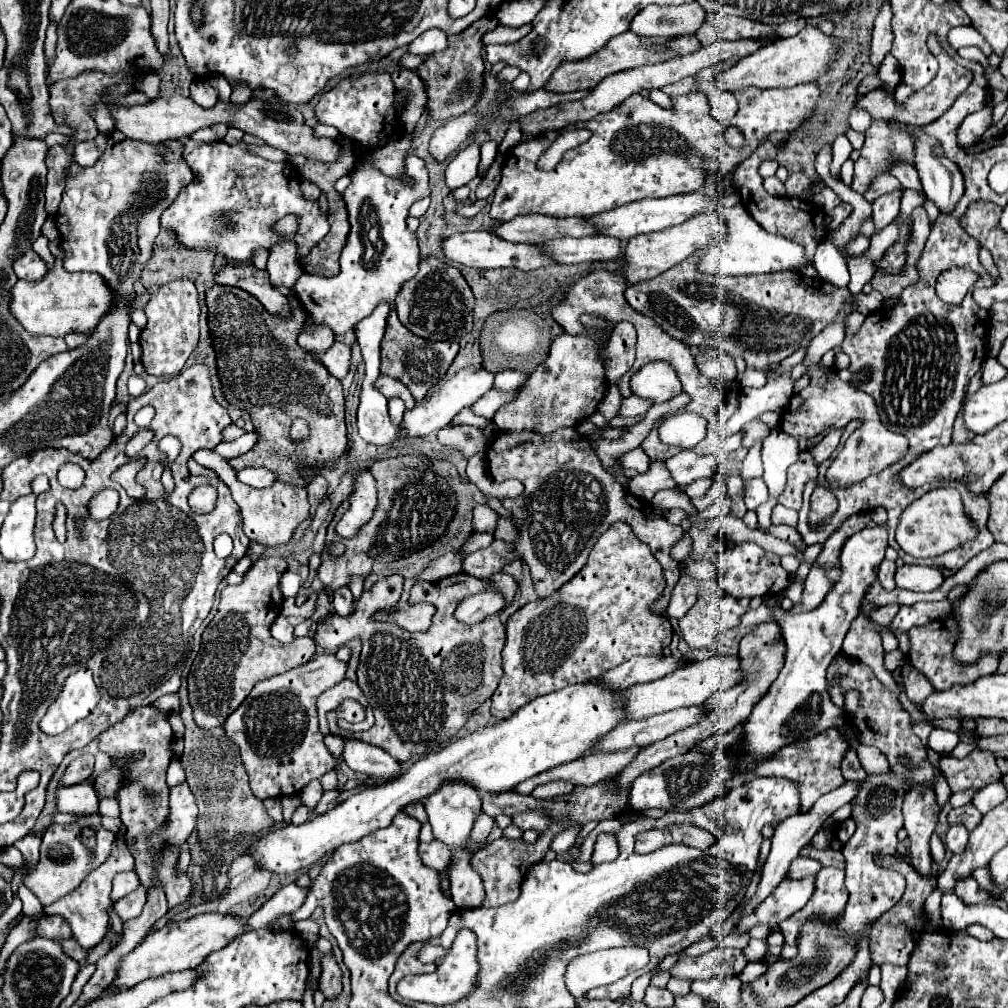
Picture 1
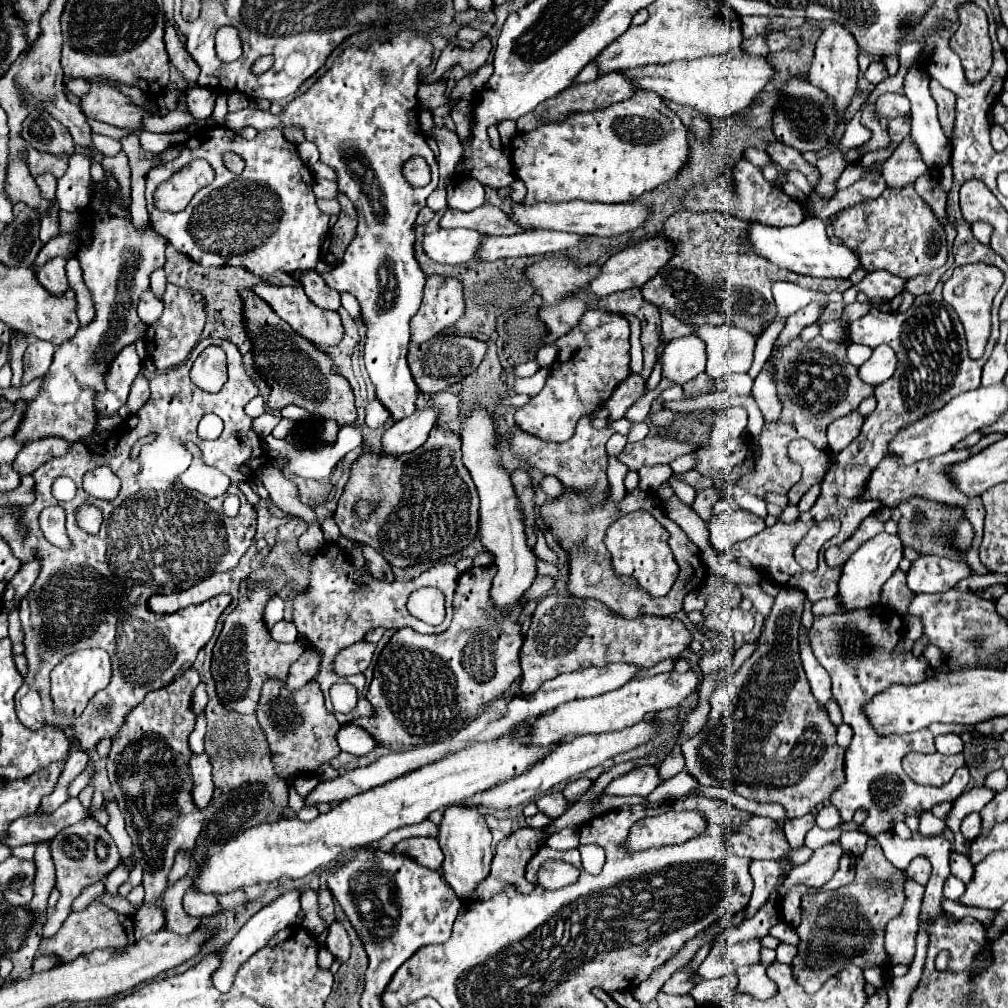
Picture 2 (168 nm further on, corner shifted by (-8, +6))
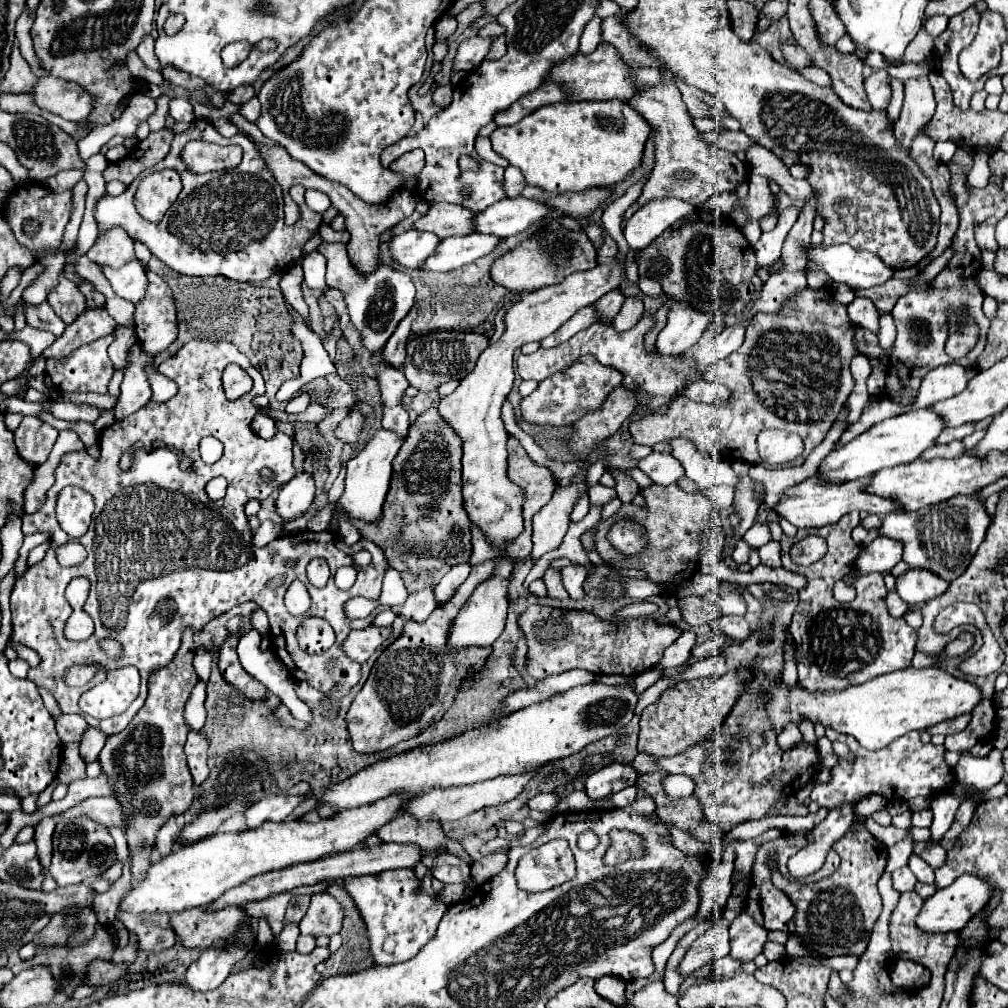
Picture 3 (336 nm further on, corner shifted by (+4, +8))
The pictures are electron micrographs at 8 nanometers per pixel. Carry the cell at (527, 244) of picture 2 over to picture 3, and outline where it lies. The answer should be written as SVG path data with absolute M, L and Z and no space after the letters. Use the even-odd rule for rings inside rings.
M472 233L464 237L448 237L440 241L434 257L426 261L424 269L430 271L452 271L462 265L474 263L478 257L492 253L500 243L500 237L486 235L486 233Z

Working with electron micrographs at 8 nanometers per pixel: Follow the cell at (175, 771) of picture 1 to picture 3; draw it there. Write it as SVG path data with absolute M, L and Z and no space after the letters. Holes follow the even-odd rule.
M198 683L196 689L192 691L186 709L184 709L184 719L190 727L190 731L200 731L204 727L206 719L206 709L204 709L204 697L206 697L206 683Z

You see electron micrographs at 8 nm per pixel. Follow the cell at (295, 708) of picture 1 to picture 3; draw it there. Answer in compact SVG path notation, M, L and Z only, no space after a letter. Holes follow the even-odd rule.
M366 627L362 631L352 631L344 643L342 651L346 653L348 659L364 663L390 635L390 629L378 629L378 627Z

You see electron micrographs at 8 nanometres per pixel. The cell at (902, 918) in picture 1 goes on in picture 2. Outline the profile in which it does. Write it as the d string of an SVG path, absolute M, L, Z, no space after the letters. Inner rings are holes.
M868 839L866 851L856 857L856 877L852 883L834 891L818 891L818 893L812 891L802 895L802 923L798 927L800 945L798 945L798 955L792 961L792 973L796 981L804 987L806 993L814 993L822 987L826 979L834 977L838 971L842 971L848 965L858 965L862 969L884 967L886 963L884 929L886 929L886 923L902 911L902 905L904 905L904 871L896 869L882 855L882 849L874 839ZM870 879L890 879L890 883L894 883L894 891L882 893L882 887L866 887Z

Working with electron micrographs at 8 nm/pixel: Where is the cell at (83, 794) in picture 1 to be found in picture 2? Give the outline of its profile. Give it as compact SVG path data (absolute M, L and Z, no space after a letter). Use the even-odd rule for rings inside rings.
M110 803L106 805L108 813L110 813L110 823L108 823L108 833L112 835L112 839L116 841L118 849L120 849L120 855L122 859L128 859L132 855L132 841L126 833L126 825L124 825L124 817L122 817L122 811L118 809L116 803Z

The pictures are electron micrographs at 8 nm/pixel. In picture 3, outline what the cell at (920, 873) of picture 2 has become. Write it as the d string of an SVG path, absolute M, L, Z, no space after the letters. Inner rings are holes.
M908 866L902 867L898 871L892 873L892 881L894 881L894 889L898 889L900 893L904 893L902 889L906 891L914 890L917 879Z

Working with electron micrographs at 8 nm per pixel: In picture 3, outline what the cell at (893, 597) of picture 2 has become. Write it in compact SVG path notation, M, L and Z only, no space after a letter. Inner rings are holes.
M888 591L888 595L886 595L886 607L888 607L888 611L892 613L892 617L902 617L906 611L908 611L908 603L904 603L900 597L898 597L898 593L896 591Z

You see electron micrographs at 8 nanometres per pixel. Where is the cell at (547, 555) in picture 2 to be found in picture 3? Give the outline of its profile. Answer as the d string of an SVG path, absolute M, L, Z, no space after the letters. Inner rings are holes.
M570 565L561 570L563 585L572 599L580 600L583 598L582 585L586 574L586 567L582 565Z

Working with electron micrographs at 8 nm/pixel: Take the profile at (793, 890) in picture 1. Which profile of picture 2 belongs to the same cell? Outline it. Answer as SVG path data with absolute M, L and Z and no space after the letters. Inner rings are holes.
M834 841L834 843L828 843L820 849L816 849L814 855L806 863L802 863L790 871L790 875L786 877L786 881L780 889L780 895L784 895L796 883L804 883L810 889L822 887L836 873L842 855L844 855L844 851L842 851L840 841Z

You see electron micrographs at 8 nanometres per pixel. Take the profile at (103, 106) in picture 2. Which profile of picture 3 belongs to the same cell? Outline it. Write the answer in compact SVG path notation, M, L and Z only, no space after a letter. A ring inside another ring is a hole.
M56 77L38 79L34 99L38 107L52 111L66 121L86 121L96 103L96 97L74 81L62 81Z

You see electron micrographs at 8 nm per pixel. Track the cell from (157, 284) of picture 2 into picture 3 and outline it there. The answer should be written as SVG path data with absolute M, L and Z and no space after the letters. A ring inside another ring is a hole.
M108 229L104 233L98 233L96 243L88 249L88 259L94 263L108 263L108 253L110 253L110 265L112 267L122 267L130 261L138 261L142 263L136 253L134 253L134 245L132 239L126 235L124 229Z

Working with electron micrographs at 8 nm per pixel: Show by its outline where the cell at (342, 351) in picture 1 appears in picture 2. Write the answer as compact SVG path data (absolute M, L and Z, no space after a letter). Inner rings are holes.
M258 285L258 287L254 287L254 293L258 297L262 297L278 313L278 317L282 317L298 335L302 335L304 339L312 341L314 345L320 345L322 349L326 349L330 345L340 343L340 339L344 335L344 329L342 329L342 323L340 323L340 315L336 311L326 311L326 309L316 307L306 297L304 289L298 289L298 287L278 289L274 285Z

